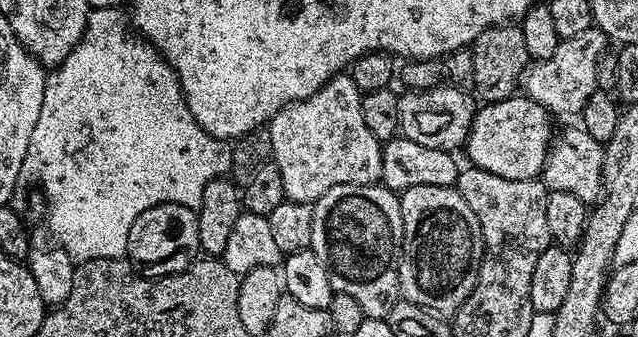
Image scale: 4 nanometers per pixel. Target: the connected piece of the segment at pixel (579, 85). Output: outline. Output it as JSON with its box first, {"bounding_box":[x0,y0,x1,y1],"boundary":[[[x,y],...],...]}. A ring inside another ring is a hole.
{"bounding_box":[520,26,609,115],"boundary":[[[596,26],[589,27],[576,36],[560,39],[555,52],[547,59],[530,61],[521,74],[520,89],[526,97],[554,115],[580,115],[584,104],[598,89],[597,58],[606,46],[609,46],[608,36]]]}

